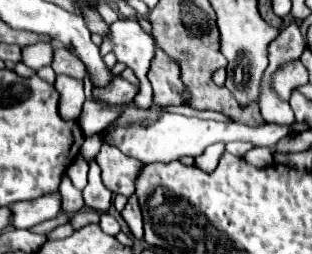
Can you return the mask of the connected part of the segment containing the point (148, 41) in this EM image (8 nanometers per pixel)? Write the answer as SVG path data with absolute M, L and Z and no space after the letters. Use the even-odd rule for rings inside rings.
M119 19L111 25L111 37L105 39L100 44L100 54L102 57L109 51L117 55L117 61L125 63L129 69L135 71L135 75L141 81L141 89L135 97L135 105L139 109L151 107L151 87L147 81L147 71L149 63L155 55L155 41L153 37L137 23L137 19ZM105 43L105 47L103 47Z

